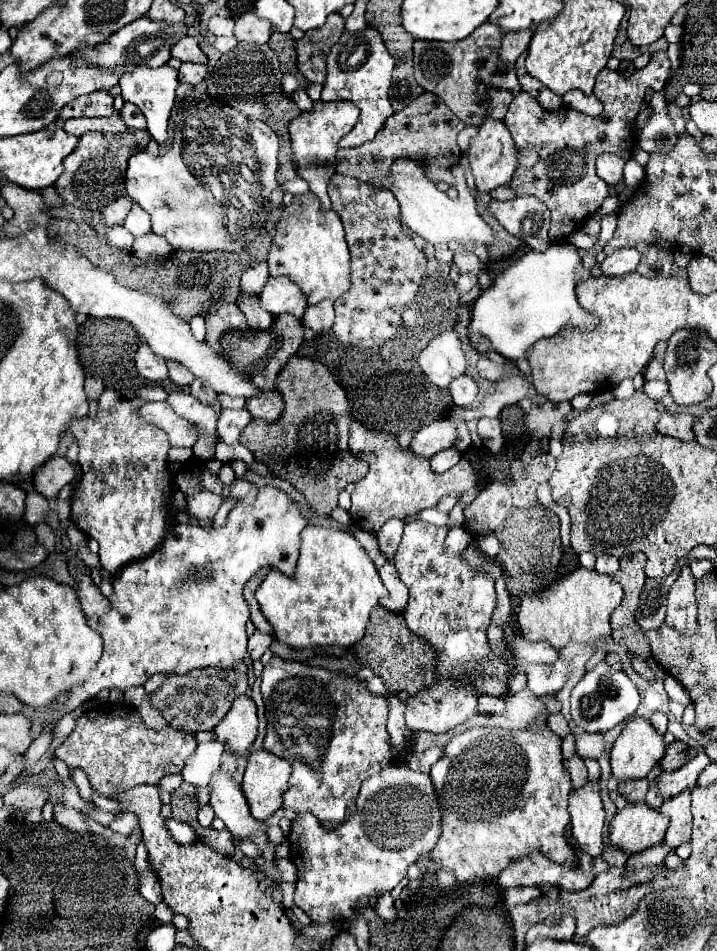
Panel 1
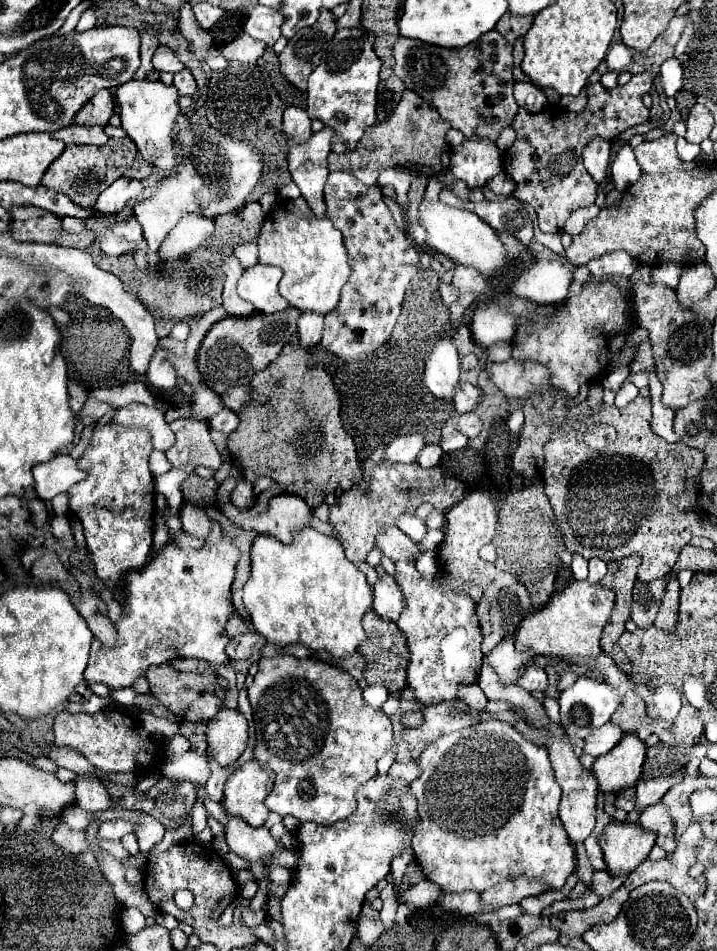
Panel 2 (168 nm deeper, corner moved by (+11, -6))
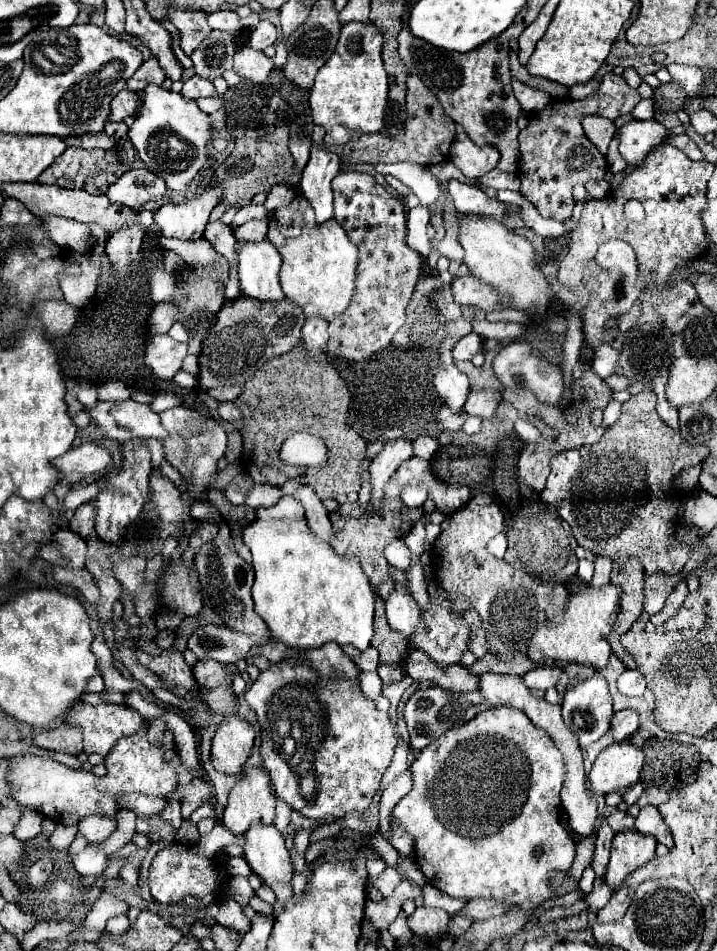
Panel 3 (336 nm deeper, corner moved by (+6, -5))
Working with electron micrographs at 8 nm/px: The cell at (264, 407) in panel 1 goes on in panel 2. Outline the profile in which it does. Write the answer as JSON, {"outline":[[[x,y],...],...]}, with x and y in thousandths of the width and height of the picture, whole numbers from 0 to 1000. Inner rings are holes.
{"outline":[[[331,406],[317,414],[308,414],[308,421],[317,429],[322,429],[325,433],[333,433],[336,427],[347,421],[347,408],[344,406]]]}

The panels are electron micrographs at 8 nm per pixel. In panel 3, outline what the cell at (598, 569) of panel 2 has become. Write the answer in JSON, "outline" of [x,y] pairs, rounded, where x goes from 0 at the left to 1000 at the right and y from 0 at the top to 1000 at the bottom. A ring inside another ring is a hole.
{"outline":[[[831,586],[831,598],[828,598],[828,607],[826,607],[826,615],[828,617],[840,617],[851,611],[851,600],[854,600],[854,590],[848,586]]]}

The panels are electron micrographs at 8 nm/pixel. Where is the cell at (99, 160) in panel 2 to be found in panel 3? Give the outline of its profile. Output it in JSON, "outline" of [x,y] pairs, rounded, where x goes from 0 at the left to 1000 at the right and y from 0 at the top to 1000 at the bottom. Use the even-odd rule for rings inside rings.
{"outline":[[[181,148],[159,155],[159,157],[112,157],[112,155],[95,155],[73,176],[67,176],[53,190],[56,192],[67,192],[67,195],[81,195],[89,199],[117,199],[126,205],[145,205],[153,197],[153,192],[159,192],[159,188],[165,188],[167,184],[173,184],[184,171],[187,171],[187,155]]]}

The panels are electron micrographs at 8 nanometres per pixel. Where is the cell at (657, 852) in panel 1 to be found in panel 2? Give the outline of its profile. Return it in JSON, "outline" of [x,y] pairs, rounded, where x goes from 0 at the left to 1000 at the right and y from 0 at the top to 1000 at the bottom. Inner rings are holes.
{"outline":[[[838,915],[838,917],[833,917],[833,919],[835,919],[835,923],[830,925],[830,921],[827,921],[824,936],[833,938],[835,944],[849,944],[849,942],[863,934],[863,923],[861,923],[861,921],[852,921],[852,919],[844,917],[844,915]]]}

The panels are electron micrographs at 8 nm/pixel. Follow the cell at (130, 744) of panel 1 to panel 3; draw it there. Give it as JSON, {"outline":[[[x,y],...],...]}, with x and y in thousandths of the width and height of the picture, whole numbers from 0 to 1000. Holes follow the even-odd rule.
{"outline":[[[112,737],[95,748],[89,758],[95,762],[100,762],[100,764],[112,764],[114,767],[114,773],[117,773],[117,792],[120,794],[137,792],[142,796],[148,796],[153,792],[153,788],[167,777],[192,771],[204,762],[204,756],[192,748],[187,748],[187,746],[176,743],[176,741],[153,741],[153,739],[120,741],[120,739],[112,739]]]}

